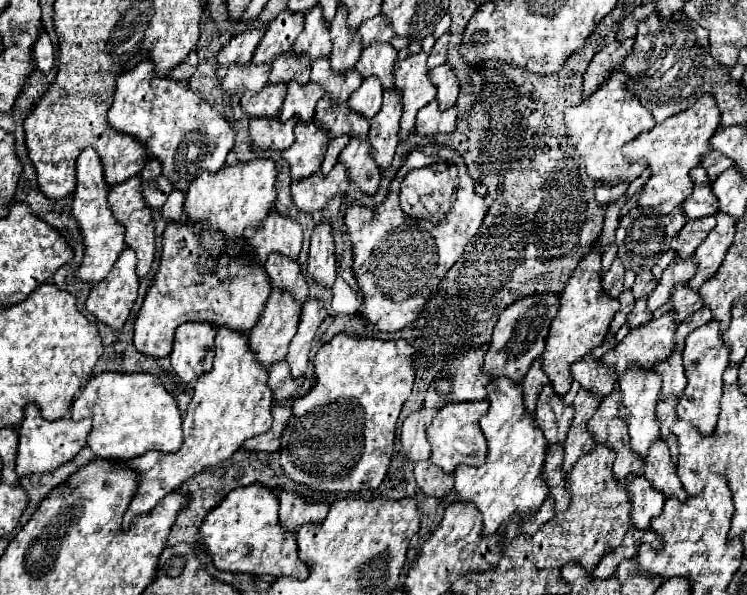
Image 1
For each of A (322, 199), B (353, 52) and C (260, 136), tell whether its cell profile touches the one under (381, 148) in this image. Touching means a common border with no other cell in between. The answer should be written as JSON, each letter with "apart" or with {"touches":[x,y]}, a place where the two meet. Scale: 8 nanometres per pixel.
{"A":"apart","B":"apart","C":"apart"}

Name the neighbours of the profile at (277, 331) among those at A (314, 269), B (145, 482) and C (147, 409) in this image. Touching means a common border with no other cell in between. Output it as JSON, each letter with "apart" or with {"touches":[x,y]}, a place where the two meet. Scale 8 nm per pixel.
{"A":"apart","B":{"touches":[254,355]},"C":"apart"}

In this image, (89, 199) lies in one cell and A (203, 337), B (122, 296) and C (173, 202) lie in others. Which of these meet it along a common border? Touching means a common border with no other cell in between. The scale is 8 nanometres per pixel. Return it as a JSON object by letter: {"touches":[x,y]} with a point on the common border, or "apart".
{"A":"apart","B":{"touches":[110,269]},"C":"apart"}

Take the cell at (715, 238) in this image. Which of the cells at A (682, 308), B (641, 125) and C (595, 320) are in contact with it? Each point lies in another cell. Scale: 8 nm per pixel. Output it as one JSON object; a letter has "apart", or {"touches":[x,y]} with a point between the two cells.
{"A":{"touches":[692,288]},"B":"apart","C":"apart"}

